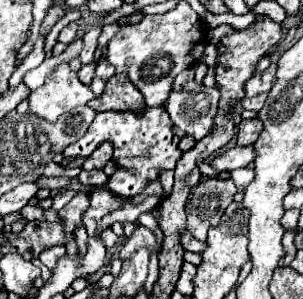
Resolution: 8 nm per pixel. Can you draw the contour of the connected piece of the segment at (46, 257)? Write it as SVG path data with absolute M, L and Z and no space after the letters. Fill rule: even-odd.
M54 246L54 248L44 250L38 258L40 258L40 262L42 262L44 266L52 268L52 266L56 266L56 262L58 262L64 254L66 254L66 248L64 248L64 246Z

